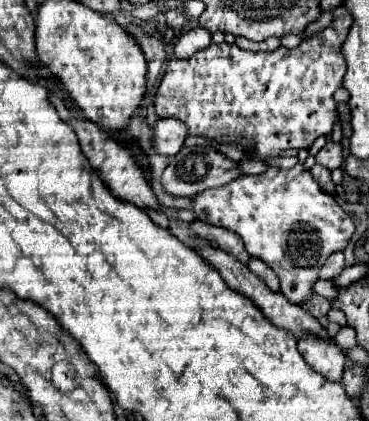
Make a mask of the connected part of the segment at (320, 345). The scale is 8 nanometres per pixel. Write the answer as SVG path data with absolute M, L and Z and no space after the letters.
M303 336L297 340L301 356L327 380L339 382L345 368L343 350L331 340L321 340L319 336Z

